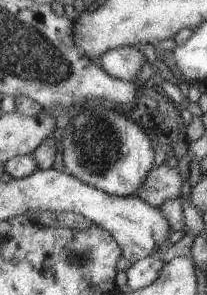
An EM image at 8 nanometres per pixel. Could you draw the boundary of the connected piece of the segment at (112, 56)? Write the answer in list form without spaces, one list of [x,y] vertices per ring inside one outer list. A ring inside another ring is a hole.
[[[135,46],[109,49],[99,59],[101,68],[107,75],[126,82],[133,82],[135,73],[141,71],[146,63],[145,57]]]

